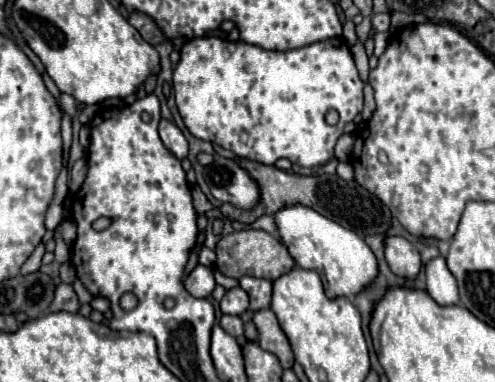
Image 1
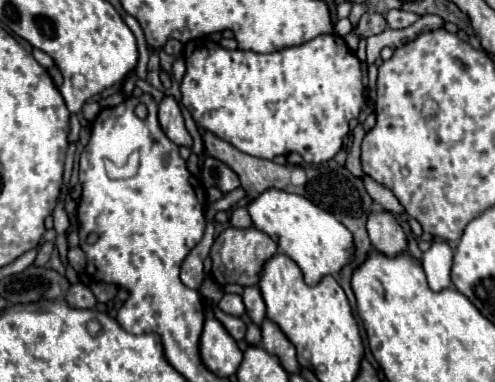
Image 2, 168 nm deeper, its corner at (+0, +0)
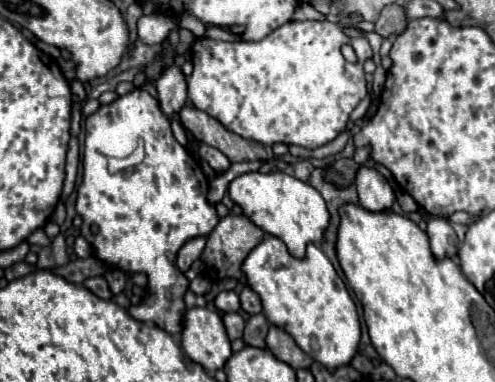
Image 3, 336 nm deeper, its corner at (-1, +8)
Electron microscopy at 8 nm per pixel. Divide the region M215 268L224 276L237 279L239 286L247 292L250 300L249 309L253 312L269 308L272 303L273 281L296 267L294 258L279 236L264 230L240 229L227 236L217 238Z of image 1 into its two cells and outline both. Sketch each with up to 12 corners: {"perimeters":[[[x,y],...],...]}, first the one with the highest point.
{"perimeters":[[[221,235],[214,267],[274,281],[297,266],[279,236]],[[254,276],[237,279],[253,312],[269,308],[273,281]]]}

